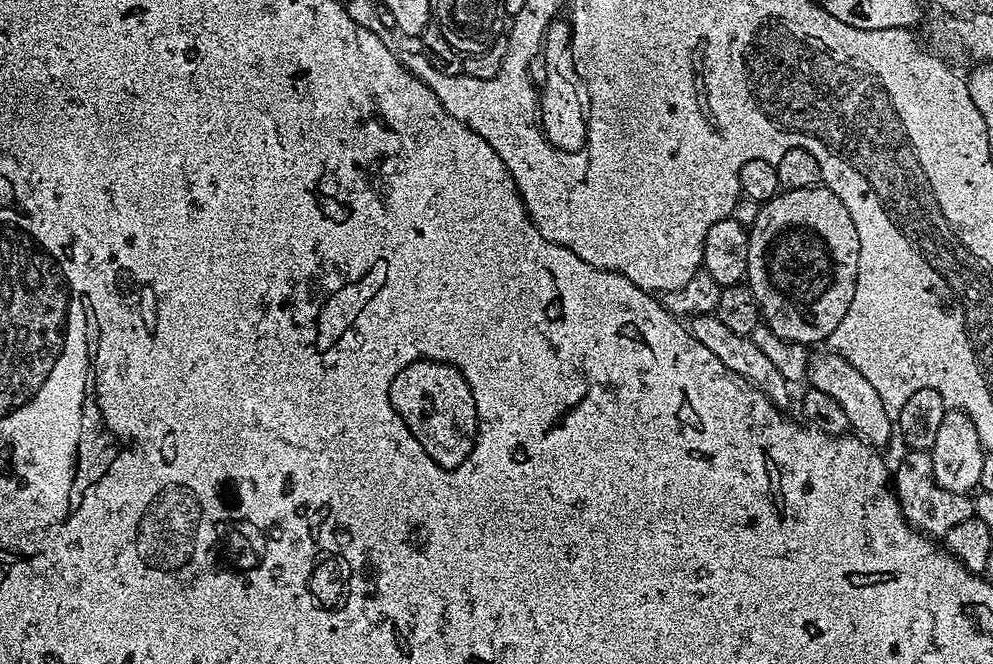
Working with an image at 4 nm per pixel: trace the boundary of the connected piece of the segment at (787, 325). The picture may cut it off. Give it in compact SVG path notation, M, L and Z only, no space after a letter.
M823 186L781 191L772 200L761 203L758 218L750 226L748 240L746 284L760 308L763 323L787 344L823 345L828 336L838 330L842 318L846 318L846 310L850 310L850 302L854 302L860 243L848 206Z

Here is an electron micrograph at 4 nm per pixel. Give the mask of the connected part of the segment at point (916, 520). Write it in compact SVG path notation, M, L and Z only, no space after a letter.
M915 450L905 451L905 456L901 458L900 465L894 468L894 491L896 501L900 504L904 516L908 523L916 529L917 532L924 533L929 538L942 538L948 532L955 532L968 520L973 519L973 497L962 492L951 492L942 486L934 478L934 462L932 461L931 451L917 452Z

